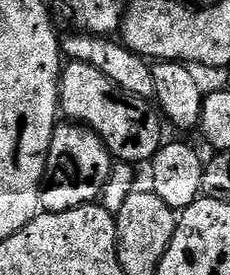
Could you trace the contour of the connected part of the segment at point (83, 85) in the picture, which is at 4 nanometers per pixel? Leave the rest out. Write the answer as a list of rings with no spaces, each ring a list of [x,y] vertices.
[[[69,62],[63,68],[60,76],[60,101],[63,114],[65,111],[69,120],[94,132],[104,142],[113,160],[133,165],[147,164],[162,146],[162,119],[154,110],[153,104],[116,90],[116,86],[105,75],[90,65]]]

